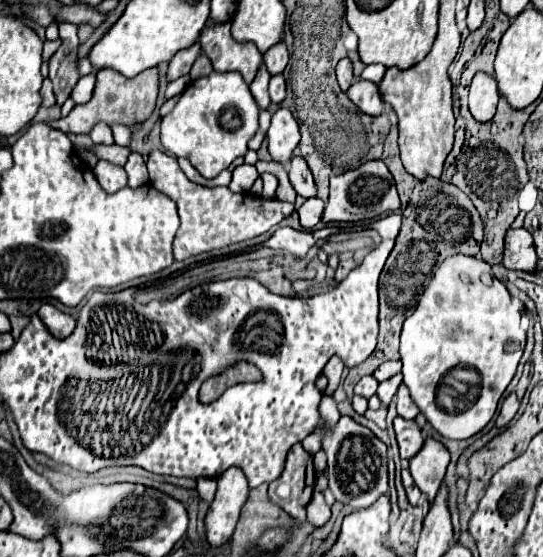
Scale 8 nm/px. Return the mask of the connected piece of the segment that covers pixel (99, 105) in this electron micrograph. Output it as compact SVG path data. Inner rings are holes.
M101 69L97 73L97 85L95 85L95 93L93 93L91 101L87 105L75 105L75 109L67 117L61 117L59 121L49 121L47 125L57 131L63 131L63 133L89 133L93 129L93 125L99 121L103 121L107 125L121 123L127 127L131 127L135 123L143 123L155 109L157 89L159 89L157 81L159 81L157 69L147 69L133 79L125 79L121 73L117 73L113 69Z

